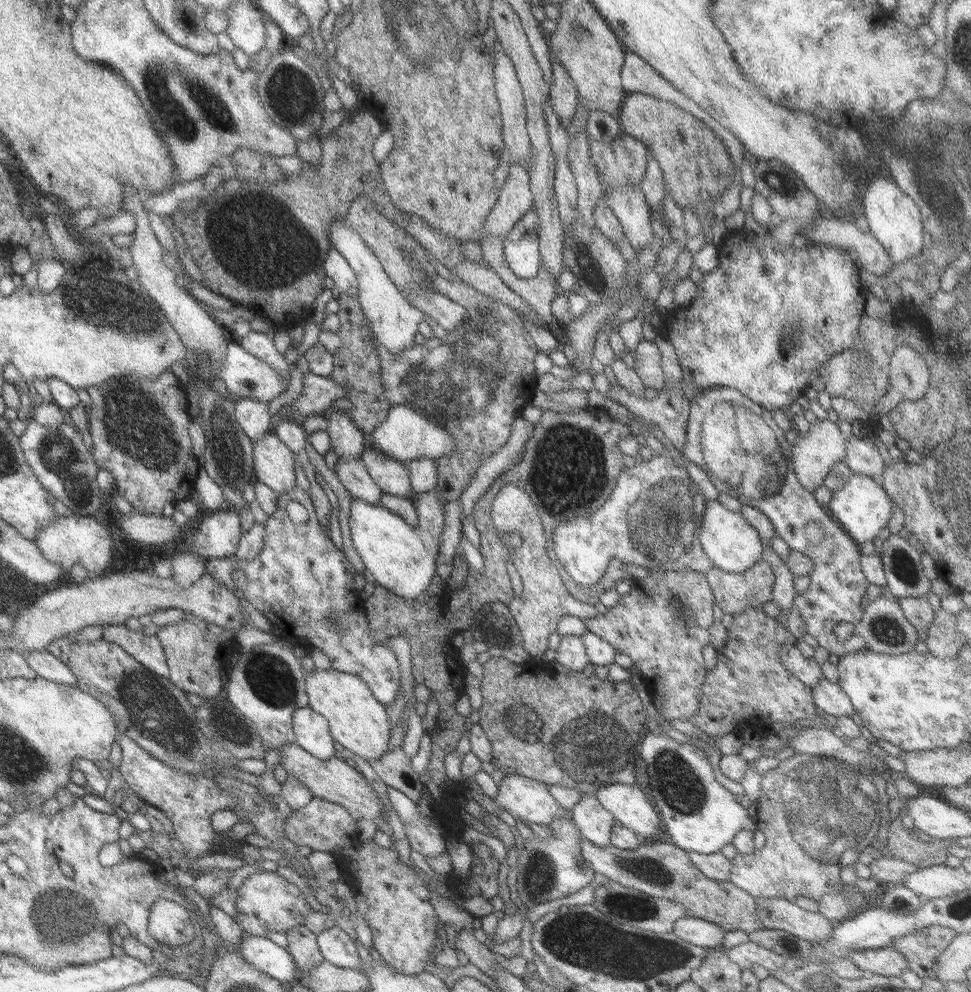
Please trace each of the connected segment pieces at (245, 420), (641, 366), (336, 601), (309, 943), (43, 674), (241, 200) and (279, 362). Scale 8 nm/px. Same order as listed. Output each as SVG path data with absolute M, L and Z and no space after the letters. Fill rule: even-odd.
M249 398L234 399L234 418L251 442L267 433L274 423L275 418L269 415L268 404Z
M645 339L641 340L632 351L635 358L633 370L645 388L660 391L664 386L661 371L660 353L657 346Z
M295 486L278 494L277 509L262 526L265 530L263 545L256 558L239 561L240 566L221 566L220 559L209 559L204 564L205 573L217 579L227 591L247 600L261 616L281 630L284 638L295 645L304 645L308 651L317 648L327 656L331 669L358 676L377 702L384 707L391 704L400 685L400 664L389 640L375 643L369 637L363 597L353 581L356 571L341 550L333 546L328 532L321 530L307 493ZM290 500L304 506L307 522L294 524L289 520L284 507ZM233 572L241 572L245 576L241 591L235 591ZM335 620L342 624L342 631L333 632L329 628Z
M302 924L285 931L285 936L287 945L284 948L293 958L298 970L309 971L313 965L323 961L315 935Z
M43 650L24 653L24 659L36 676L51 682L65 684L65 686L74 686L75 675L49 652Z
M360 106L346 115L335 130L320 141L319 167L311 169L307 163L302 163L301 172L297 175L289 174L283 181L247 181L233 180L227 177L227 182L219 183L216 194L208 199L208 205L213 207L213 252L211 252L211 216L205 210L202 202L195 211L181 213L175 211L169 216L177 230L187 242L187 250L193 263L199 266L203 274L202 286L212 293L230 301L234 306L247 307L264 320L268 320L279 328L289 330L291 327L305 324L311 318L311 304L315 297L323 290L326 278L322 268L326 252L331 247L328 240L327 225L335 221L335 217L347 218L347 207L359 195L370 195L374 199L376 209L399 228L402 228L426 252L429 252L439 265L447 270L458 266L461 261L467 261L462 254L461 241L439 234L430 228L423 220L416 216L405 214L388 199L384 193L378 193L377 180L379 169L378 162L371 155L371 146L375 138L384 130L367 107Z
M250 331L245 337L236 339L236 342L242 347L242 350L249 353L250 356L267 363L283 382L289 380L289 365L277 350L275 350L270 335Z

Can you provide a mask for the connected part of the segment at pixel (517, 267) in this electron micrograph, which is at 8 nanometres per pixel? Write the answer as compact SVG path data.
M531 206L501 238L505 262L517 279L534 278L540 269L536 232L537 215L535 207Z

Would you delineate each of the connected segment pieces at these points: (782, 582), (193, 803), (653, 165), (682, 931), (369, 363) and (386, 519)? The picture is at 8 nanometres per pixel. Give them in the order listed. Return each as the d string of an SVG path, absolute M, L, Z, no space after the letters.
M761 542L760 561L767 562L773 572L774 582L772 585L773 600L782 609L775 617L781 624L786 623L786 613L792 605L793 597L797 593L793 587L794 576L785 568L785 563L773 551L772 547Z
M117 732L115 741L121 749L118 771L128 789L143 803L146 802L149 806L156 808L167 817L167 820L171 821L173 833L181 843L181 852L185 857L199 858L199 856L219 853L232 856L231 852L243 845L240 844L243 839L233 836L229 831L216 832L210 824L212 814L219 810L233 811L236 806L236 800L224 790L220 790L214 778L174 770L150 756L135 744L134 740L121 732Z
M647 148L647 164L645 165L645 174L641 176L639 186L643 193L645 202L651 213L662 214L664 188L661 176L661 169L657 165L657 161L653 159L651 150Z
M683 917L678 921L673 921L671 933L679 940L698 946L703 949L713 949L722 946L725 930L704 920Z
M339 295L336 300L339 310L339 330L336 333L340 336L341 347L333 354L332 371L329 377L335 385L343 387L343 398L347 399L352 408L349 410L349 419L357 426L359 431L371 434L387 415L391 406L385 400L383 384L379 380L379 362L374 352L374 344L371 343L371 332L367 328L367 322L358 306L356 296L349 297Z
M418 493L412 496L417 516L417 526L411 528L397 514L380 505L372 505L359 499L350 501L348 526L351 542L365 570L379 585L399 599L417 599L425 594L433 575L436 574L435 560L439 551L439 538L444 522L444 507L431 494Z

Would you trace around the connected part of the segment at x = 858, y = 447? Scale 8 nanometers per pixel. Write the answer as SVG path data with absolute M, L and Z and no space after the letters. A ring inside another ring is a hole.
M851 436L847 439L847 453L843 462L852 473L878 478L885 468L877 447L871 441Z

